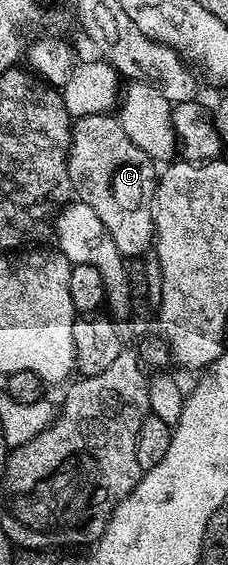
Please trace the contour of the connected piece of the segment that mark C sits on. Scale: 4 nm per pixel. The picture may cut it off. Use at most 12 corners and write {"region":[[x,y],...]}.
{"region":[[113,113],[70,131],[73,193],[127,259],[154,244],[156,163]]}

